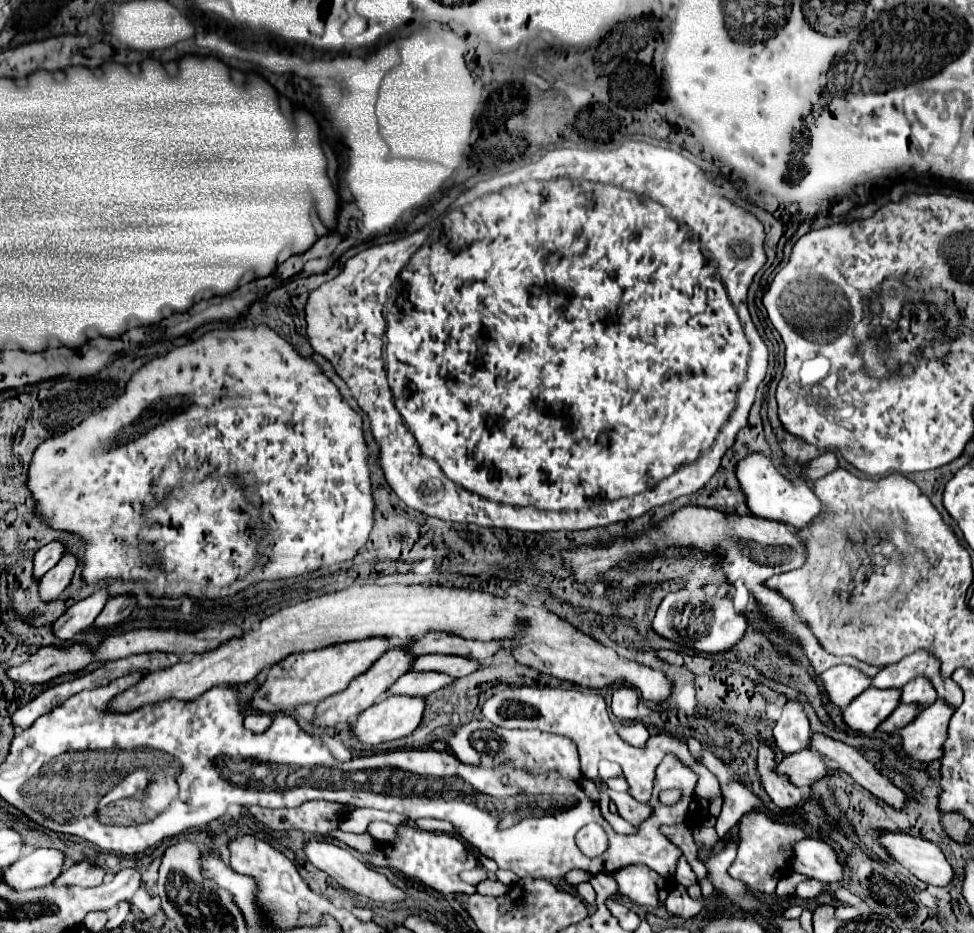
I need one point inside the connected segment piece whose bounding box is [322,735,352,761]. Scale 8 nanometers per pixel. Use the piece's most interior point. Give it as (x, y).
(336, 748)

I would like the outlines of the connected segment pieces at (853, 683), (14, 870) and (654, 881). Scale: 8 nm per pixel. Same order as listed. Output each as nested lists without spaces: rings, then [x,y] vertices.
[[[848,665],[830,667],[820,675],[820,679],[824,683],[828,701],[836,707],[846,707],[856,695],[860,695],[872,683],[870,677]]]
[[[34,849],[2,871],[4,883],[16,891],[44,887],[62,873],[64,855],[56,849]]]
[[[642,865],[624,867],[614,875],[614,879],[622,895],[644,907],[662,907],[668,893],[674,889],[672,879],[662,877]]]

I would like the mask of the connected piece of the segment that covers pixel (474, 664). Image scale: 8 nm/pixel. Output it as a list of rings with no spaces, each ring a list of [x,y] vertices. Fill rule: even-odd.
[[[420,655],[412,661],[412,671],[438,671],[456,677],[456,675],[470,675],[482,665],[484,663],[456,655]]]

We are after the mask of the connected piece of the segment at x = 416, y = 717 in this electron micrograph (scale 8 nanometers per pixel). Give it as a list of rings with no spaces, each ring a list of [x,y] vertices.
[[[384,697],[368,707],[350,725],[350,733],[362,745],[380,745],[410,735],[422,721],[424,699],[418,697]]]

